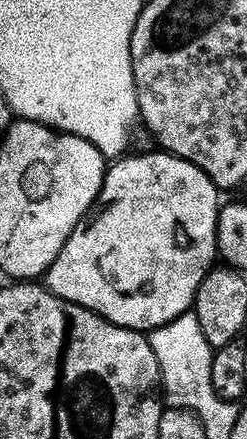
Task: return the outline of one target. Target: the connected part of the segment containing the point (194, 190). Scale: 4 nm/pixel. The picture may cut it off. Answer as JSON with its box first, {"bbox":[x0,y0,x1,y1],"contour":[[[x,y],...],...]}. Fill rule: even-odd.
{"bbox":[44,151,220,332],"contour":[[[166,151],[157,152],[158,154],[134,154],[131,158],[127,156],[119,157],[109,163],[106,175],[102,181],[100,192],[96,196],[93,206],[89,212],[79,220],[72,236],[60,248],[56,260],[46,270],[44,275],[44,285],[47,286],[56,296],[68,300],[72,304],[80,304],[92,312],[96,312],[104,320],[108,320],[117,326],[132,328],[149,332],[168,324],[172,319],[176,319],[182,313],[187,313],[192,307],[195,298],[196,288],[199,287],[201,280],[210,270],[217,259],[217,246],[215,244],[215,228],[218,219],[218,207],[220,205],[220,191],[212,184],[208,175],[182,157],[176,157]]]}

